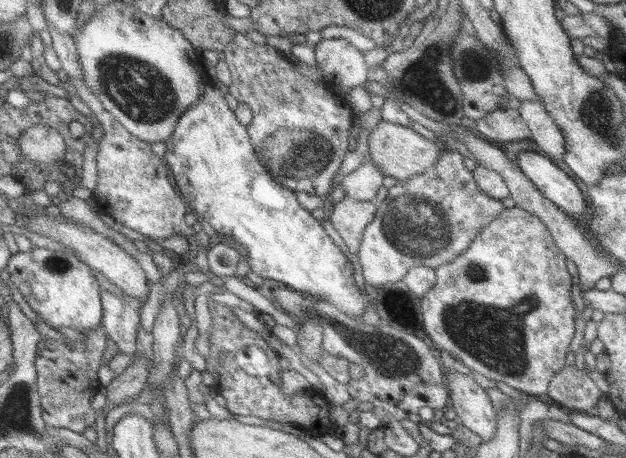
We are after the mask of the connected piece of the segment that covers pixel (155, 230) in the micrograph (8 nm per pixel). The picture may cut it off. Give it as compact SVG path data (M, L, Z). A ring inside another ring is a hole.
M44 19L45 27L51 35L52 49L60 70L67 78L61 84L71 94L85 104L89 109L89 118L95 118L103 130L103 135L97 141L97 155L95 155L95 186L92 188L91 198L102 216L119 229L149 240L163 240L179 234L191 235L195 227L185 224L183 216L189 209L183 198L171 187L167 180L167 166L150 149L149 143L131 136L93 97L93 93L85 87L81 79L81 66L78 62L78 51L71 35L55 31Z

